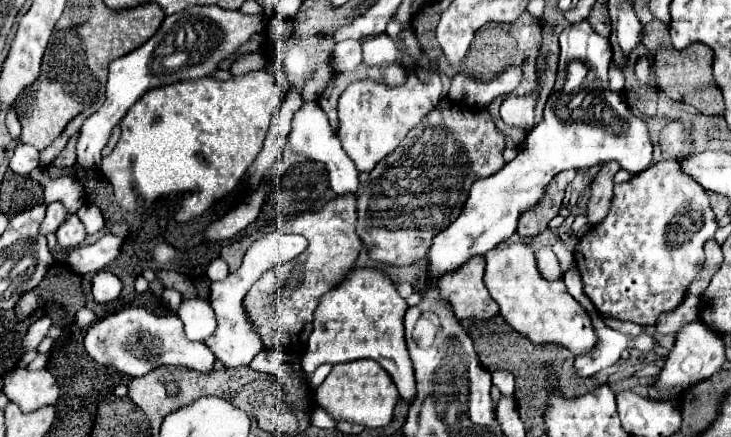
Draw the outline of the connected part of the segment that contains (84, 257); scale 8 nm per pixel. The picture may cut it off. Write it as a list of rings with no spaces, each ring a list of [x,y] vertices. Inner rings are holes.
[[[115,234],[101,236],[95,244],[77,248],[69,258],[67,264],[73,268],[75,274],[87,274],[87,272],[99,272],[107,264],[111,264],[119,252],[121,252],[123,240]]]

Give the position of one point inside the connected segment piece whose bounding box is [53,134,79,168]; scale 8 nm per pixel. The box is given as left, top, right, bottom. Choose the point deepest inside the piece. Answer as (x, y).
(67, 158)

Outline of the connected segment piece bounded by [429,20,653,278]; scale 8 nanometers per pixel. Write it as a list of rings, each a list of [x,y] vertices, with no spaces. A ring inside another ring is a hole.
[[[583,20],[579,24],[567,26],[559,36],[561,56],[555,88],[545,104],[543,120],[529,132],[519,146],[517,158],[507,162],[499,172],[479,178],[469,190],[469,198],[463,206],[461,216],[433,238],[429,250],[429,276],[437,278],[449,270],[459,268],[471,256],[483,256],[487,250],[495,248],[499,242],[507,240],[515,230],[519,216],[531,210],[543,190],[555,178],[555,174],[575,168],[591,168],[595,164],[605,164],[617,160],[629,174],[639,174],[649,168],[653,160],[653,144],[649,140],[647,126],[641,118],[627,110],[627,104],[619,94],[609,90],[607,64],[611,64],[611,44],[607,38],[599,36],[593,26]],[[571,60],[581,60],[589,68],[585,82],[577,92],[565,92],[567,64]]]

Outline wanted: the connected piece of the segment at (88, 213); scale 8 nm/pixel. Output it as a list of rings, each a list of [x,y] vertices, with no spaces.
[[[85,204],[85,206],[81,206],[79,212],[77,212],[77,216],[79,216],[81,222],[85,224],[87,234],[97,234],[97,232],[103,230],[103,226],[105,226],[99,208],[93,206],[93,204]]]

